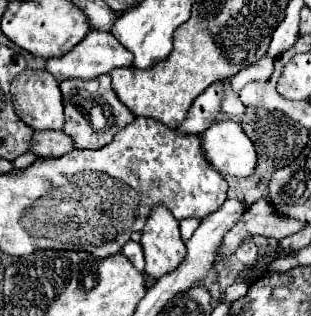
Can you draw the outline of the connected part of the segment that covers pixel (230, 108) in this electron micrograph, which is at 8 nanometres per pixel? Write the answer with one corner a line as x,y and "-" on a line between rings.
222,80
222,86
224,86
224,98
222,98
222,112
226,112
228,116
240,116
244,114
246,106
242,104
242,100
238,98
238,94
232,90
230,86
230,80

